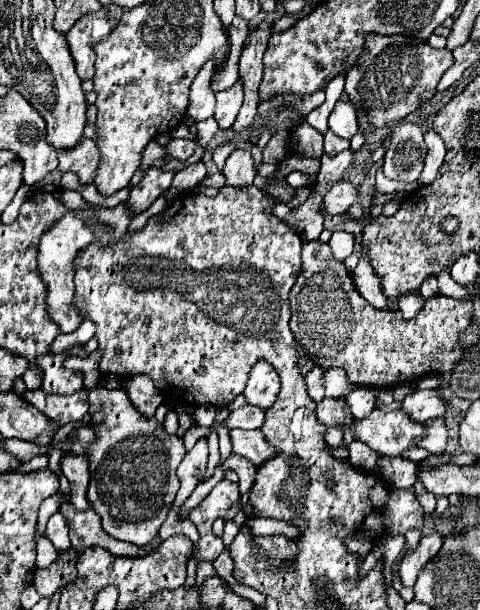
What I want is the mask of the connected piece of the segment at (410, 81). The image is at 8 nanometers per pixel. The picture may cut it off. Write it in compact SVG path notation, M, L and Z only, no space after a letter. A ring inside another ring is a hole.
M401 35L367 37L365 45L361 61L347 73L345 93L353 105L367 113L373 127L387 127L417 111L421 103L429 101L437 93L439 79L453 65L451 51L433 49L427 43L409 41Z

